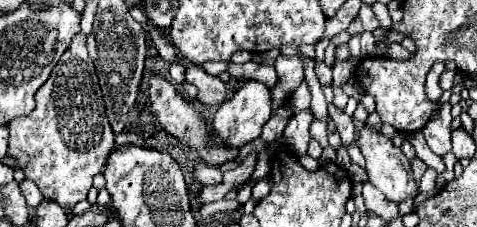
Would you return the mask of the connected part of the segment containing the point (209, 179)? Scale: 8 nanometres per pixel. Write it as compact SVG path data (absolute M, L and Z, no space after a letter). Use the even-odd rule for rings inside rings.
M195 165L193 169L193 177L195 181L203 183L203 185L215 185L219 183L223 177L221 177L221 171L217 167L211 167L211 165Z

